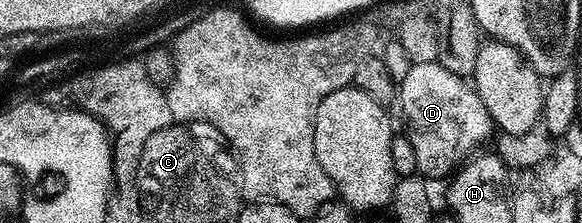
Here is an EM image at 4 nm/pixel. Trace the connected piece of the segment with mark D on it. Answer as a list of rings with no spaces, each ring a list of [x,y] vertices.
[[[413,63],[413,66],[403,76],[396,91],[396,101],[401,101],[401,118],[405,121],[403,133],[407,140],[411,140],[411,148],[415,148],[415,164],[417,173],[426,180],[433,178],[448,179],[489,138],[489,133],[494,133],[495,127],[483,100],[479,100],[476,90],[466,79],[447,72],[439,63],[427,64]]]

